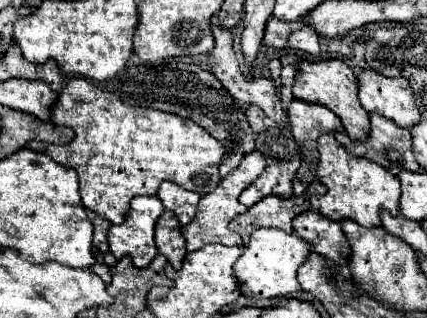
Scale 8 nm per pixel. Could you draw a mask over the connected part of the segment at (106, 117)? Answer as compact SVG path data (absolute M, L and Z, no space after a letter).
M73 77L65 83L65 87L59 93L57 105L53 107L51 121L55 125L71 127L75 131L75 139L67 145L29 141L27 149L45 153L59 165L75 169L79 175L79 193L81 193L83 207L99 213L101 217L105 217L115 225L125 221L129 213L129 201L133 197L155 195L163 181L177 183L183 189L195 191L199 195L211 193L221 183L219 165L223 161L223 155L229 151L229 147L223 141L217 141L215 137L211 137L205 129L201 129L191 119L183 119L179 115L165 113L159 109L125 105L115 93L103 91L83 77Z

